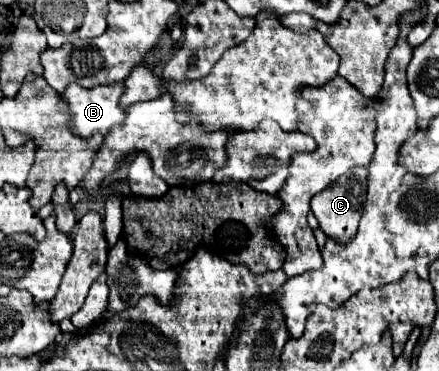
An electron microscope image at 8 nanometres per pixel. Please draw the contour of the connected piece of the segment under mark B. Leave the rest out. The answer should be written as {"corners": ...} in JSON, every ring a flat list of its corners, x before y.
{"corners":[[123,81,93,89,69,85,61,93,61,97,73,113,71,131,79,137,91,137,93,133,107,135,113,125,125,119,127,109,119,105,119,97,123,95,123,91]]}

